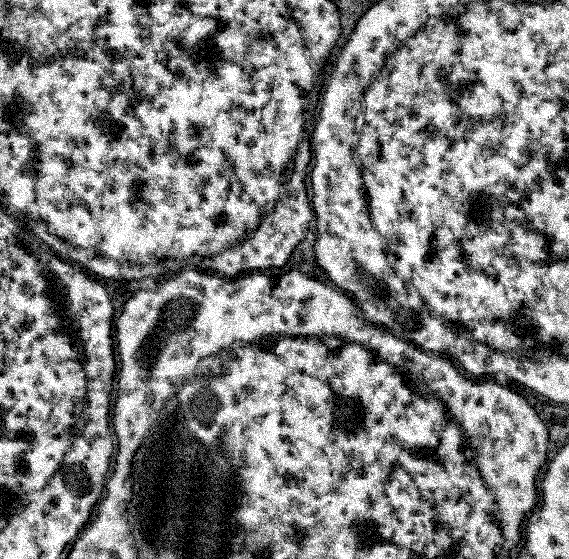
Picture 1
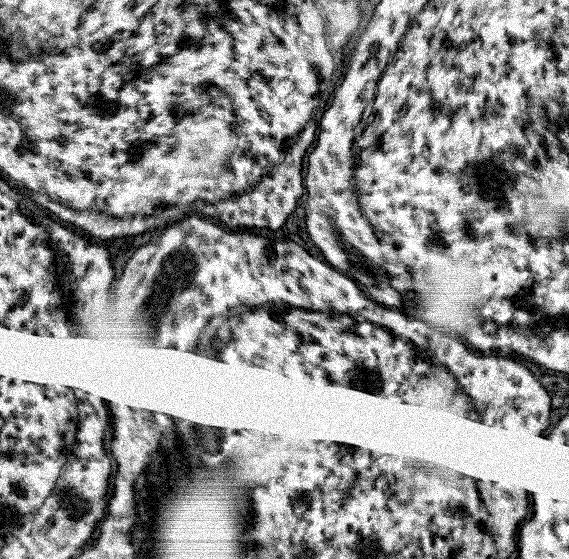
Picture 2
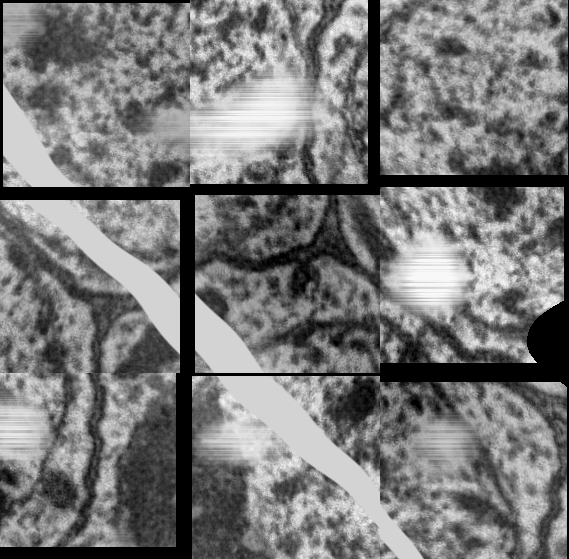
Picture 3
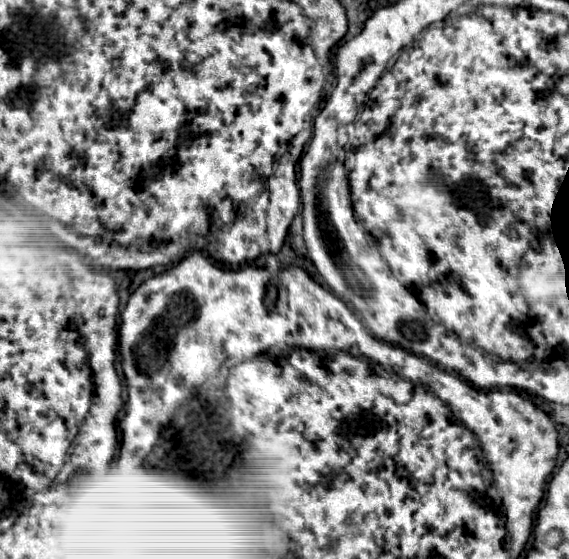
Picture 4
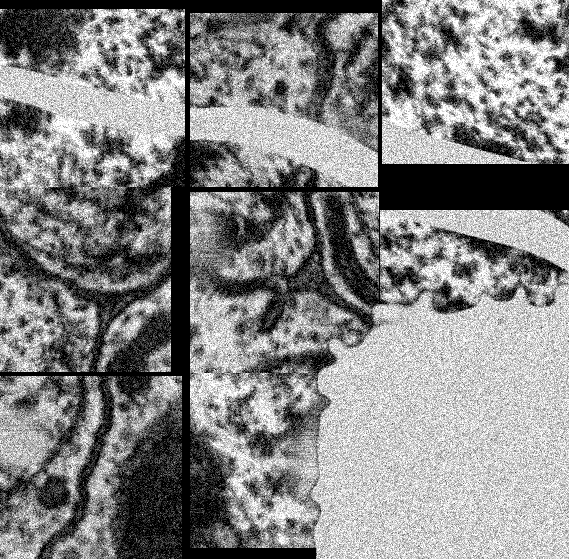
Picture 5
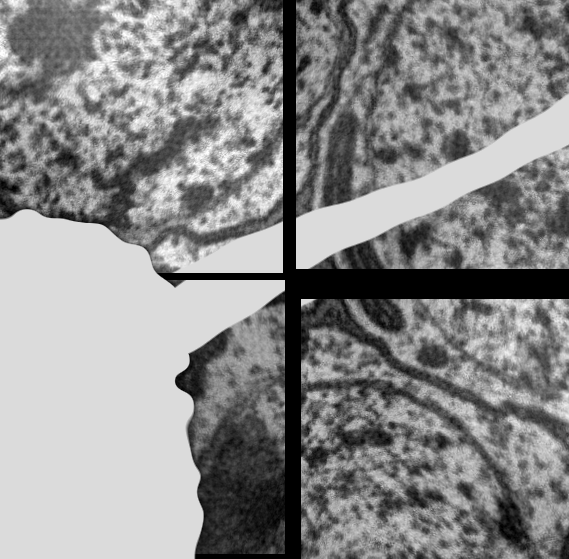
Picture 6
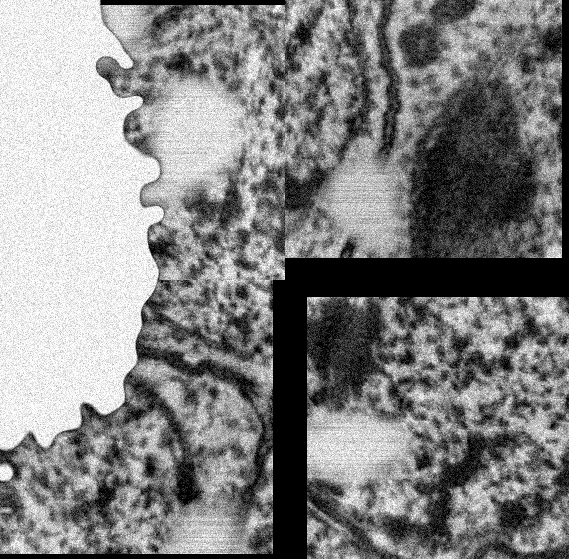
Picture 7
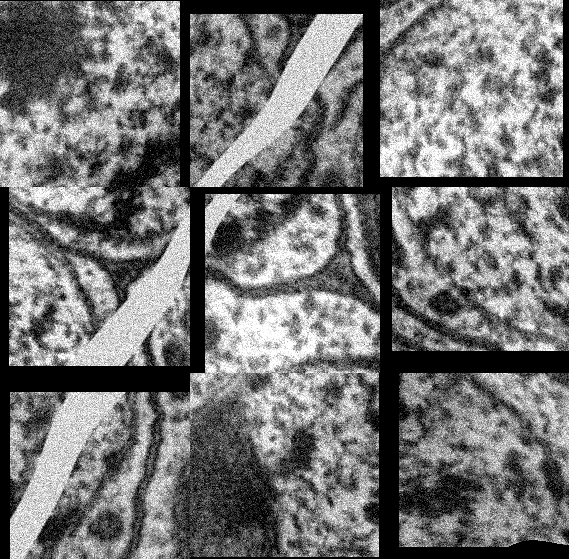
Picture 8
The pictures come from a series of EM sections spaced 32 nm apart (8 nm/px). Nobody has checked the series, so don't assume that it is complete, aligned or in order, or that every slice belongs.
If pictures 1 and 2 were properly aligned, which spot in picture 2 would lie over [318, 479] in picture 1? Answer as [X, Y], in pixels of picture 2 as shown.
[324, 497]

